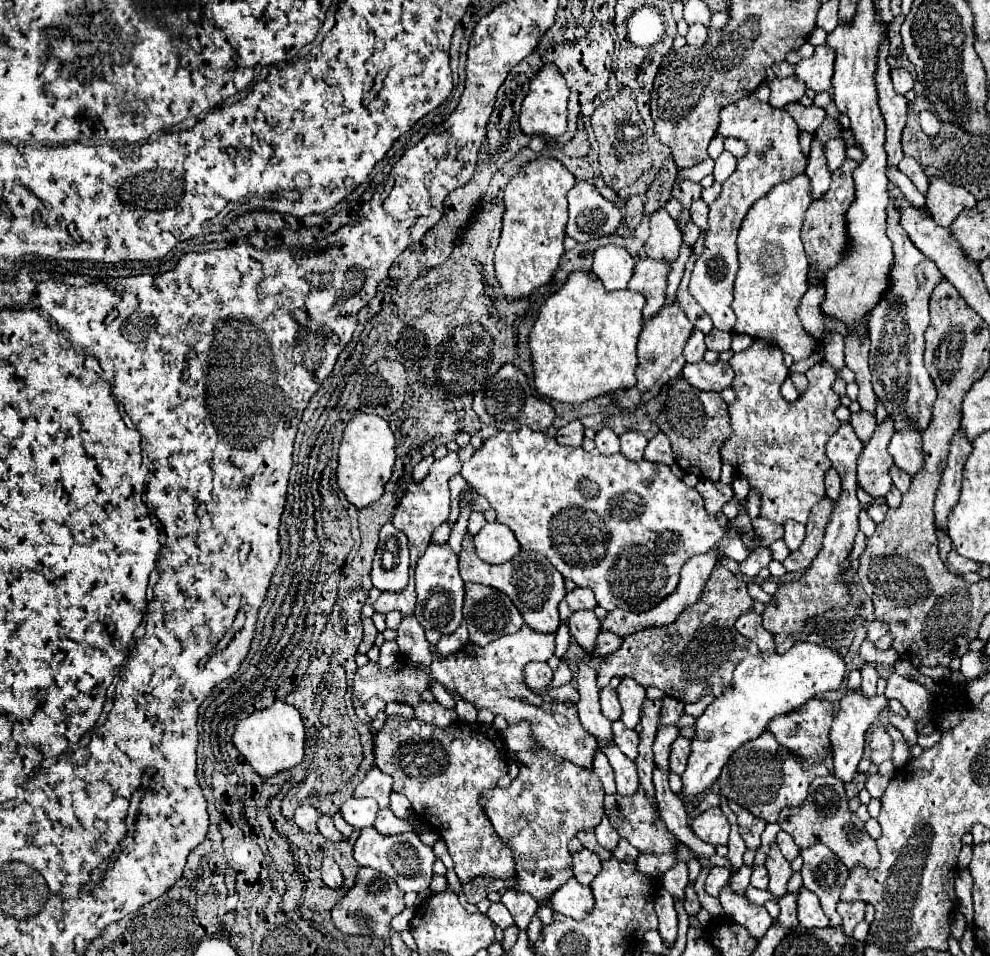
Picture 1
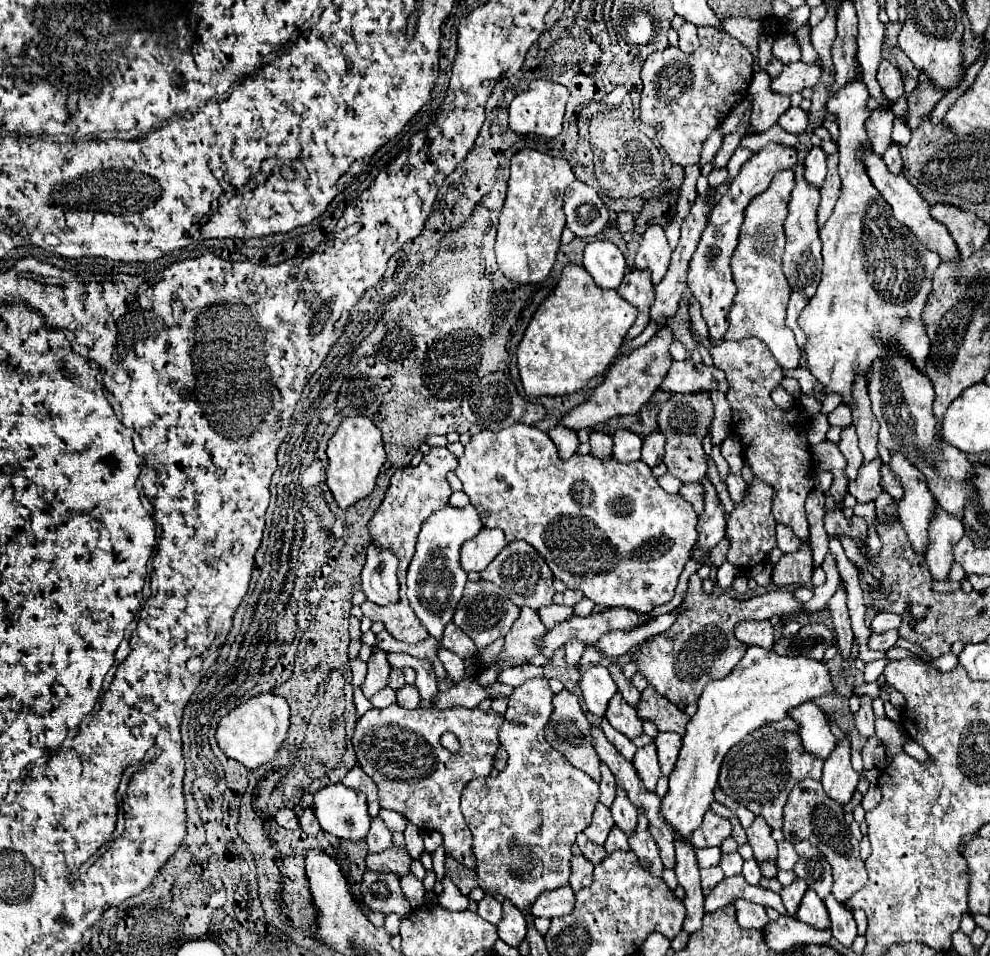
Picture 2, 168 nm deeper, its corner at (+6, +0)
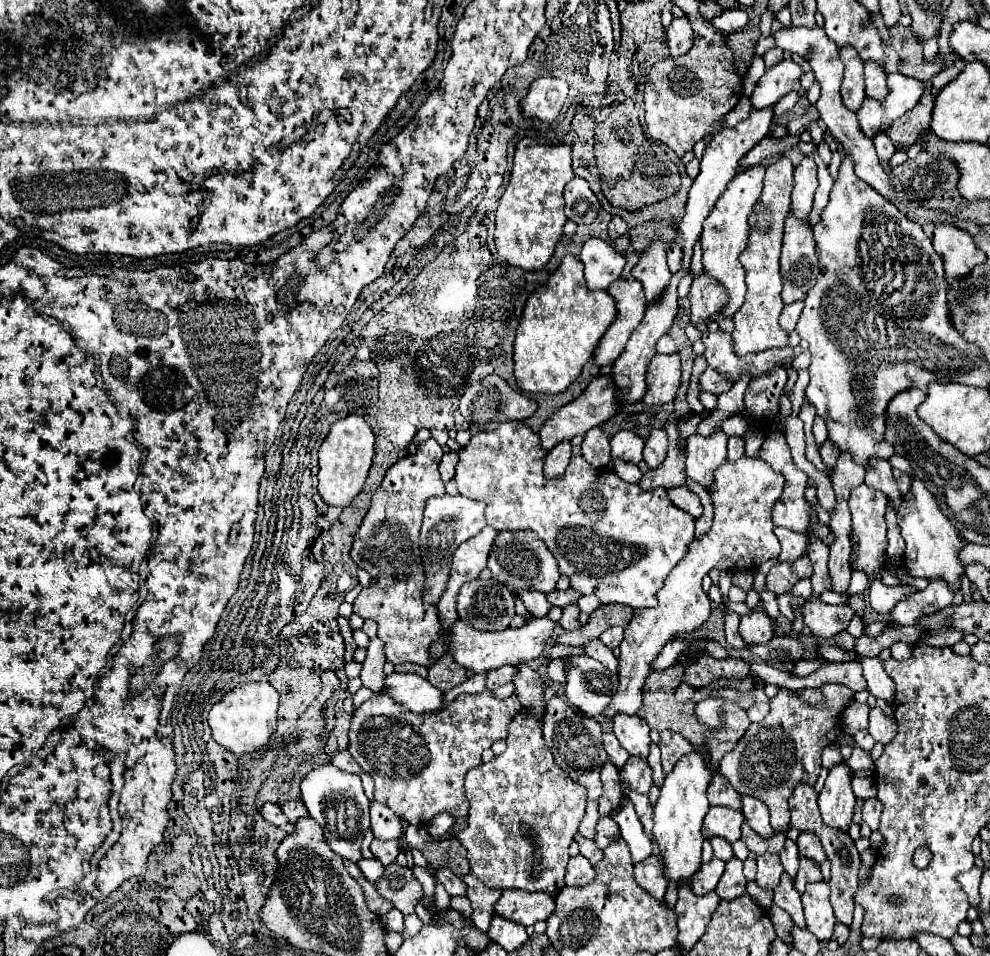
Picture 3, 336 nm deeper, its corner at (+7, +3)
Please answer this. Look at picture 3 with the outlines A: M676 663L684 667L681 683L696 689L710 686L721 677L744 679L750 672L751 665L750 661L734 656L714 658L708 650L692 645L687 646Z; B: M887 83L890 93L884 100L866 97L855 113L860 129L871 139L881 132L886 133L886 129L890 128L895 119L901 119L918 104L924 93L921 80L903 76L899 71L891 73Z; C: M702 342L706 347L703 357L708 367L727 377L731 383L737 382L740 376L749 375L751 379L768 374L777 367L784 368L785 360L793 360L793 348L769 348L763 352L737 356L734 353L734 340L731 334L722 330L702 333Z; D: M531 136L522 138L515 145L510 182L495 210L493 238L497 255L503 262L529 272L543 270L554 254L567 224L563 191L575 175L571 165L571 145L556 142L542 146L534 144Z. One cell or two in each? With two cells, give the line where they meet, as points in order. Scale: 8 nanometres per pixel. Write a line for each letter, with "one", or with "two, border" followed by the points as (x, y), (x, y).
A: one
B: one
C: one
D: one

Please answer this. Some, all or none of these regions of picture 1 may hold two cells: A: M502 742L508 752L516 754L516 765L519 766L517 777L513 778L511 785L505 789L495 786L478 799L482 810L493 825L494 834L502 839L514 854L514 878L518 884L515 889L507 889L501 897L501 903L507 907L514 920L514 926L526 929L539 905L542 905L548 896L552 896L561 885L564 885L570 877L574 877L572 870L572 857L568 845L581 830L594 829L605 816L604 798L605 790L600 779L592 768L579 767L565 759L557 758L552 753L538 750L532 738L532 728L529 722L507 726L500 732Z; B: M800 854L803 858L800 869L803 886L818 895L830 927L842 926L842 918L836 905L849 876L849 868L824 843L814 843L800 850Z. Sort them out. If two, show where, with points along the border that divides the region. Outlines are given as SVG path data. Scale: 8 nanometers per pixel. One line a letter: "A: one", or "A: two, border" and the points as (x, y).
A: two, border (515, 889), (528, 893), (539, 904)
B: one

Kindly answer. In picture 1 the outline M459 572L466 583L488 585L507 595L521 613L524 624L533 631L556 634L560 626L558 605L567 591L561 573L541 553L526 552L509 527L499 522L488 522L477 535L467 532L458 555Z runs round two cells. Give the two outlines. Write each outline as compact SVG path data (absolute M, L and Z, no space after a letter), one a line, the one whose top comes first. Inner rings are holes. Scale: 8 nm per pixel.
M488 522L479 531L474 536L474 547L481 560L493 565L506 563L522 552L513 531L499 522Z
M467 532L463 537L462 551L458 558L460 576L465 584L478 583L502 591L513 600L513 604L524 619L524 624L530 629L543 634L556 634L560 626L558 605L567 593L565 590L566 579L544 555L522 550L519 555L506 563L496 565L486 563L477 555L476 547L474 547L474 535Z

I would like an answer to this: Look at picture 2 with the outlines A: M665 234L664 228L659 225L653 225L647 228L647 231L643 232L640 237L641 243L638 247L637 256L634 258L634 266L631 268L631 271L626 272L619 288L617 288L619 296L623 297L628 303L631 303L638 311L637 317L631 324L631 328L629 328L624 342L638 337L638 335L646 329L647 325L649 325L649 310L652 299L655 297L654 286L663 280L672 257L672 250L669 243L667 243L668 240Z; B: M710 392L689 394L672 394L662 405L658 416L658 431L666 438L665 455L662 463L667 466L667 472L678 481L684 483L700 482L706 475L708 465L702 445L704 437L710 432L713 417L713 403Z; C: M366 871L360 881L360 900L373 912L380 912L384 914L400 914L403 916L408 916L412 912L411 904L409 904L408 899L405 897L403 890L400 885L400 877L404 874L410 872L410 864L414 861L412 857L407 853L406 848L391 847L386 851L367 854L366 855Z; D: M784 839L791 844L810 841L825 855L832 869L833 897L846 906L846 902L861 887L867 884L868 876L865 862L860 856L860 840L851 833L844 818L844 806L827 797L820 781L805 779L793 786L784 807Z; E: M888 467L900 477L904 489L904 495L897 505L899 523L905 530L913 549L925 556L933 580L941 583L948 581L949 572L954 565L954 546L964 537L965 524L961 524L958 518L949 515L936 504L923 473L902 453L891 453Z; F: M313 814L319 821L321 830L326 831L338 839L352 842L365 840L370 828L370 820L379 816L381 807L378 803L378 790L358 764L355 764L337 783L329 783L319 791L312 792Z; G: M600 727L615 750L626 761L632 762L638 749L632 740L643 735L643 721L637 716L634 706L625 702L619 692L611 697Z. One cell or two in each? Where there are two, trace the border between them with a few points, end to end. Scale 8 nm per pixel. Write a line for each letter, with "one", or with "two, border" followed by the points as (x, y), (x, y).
A: two, border (633, 267), (647, 270), (654, 285)
B: one
C: two, border (366, 870), (394, 872), (399, 877)
D: one
E: two, border (937, 505), (927, 529), (929, 542), (925, 555)
F: two, border (340, 782), (360, 790), (365, 795), (367, 814), (370, 819)
G: two, border (606, 717), (606, 720), (614, 728), (632, 739)

